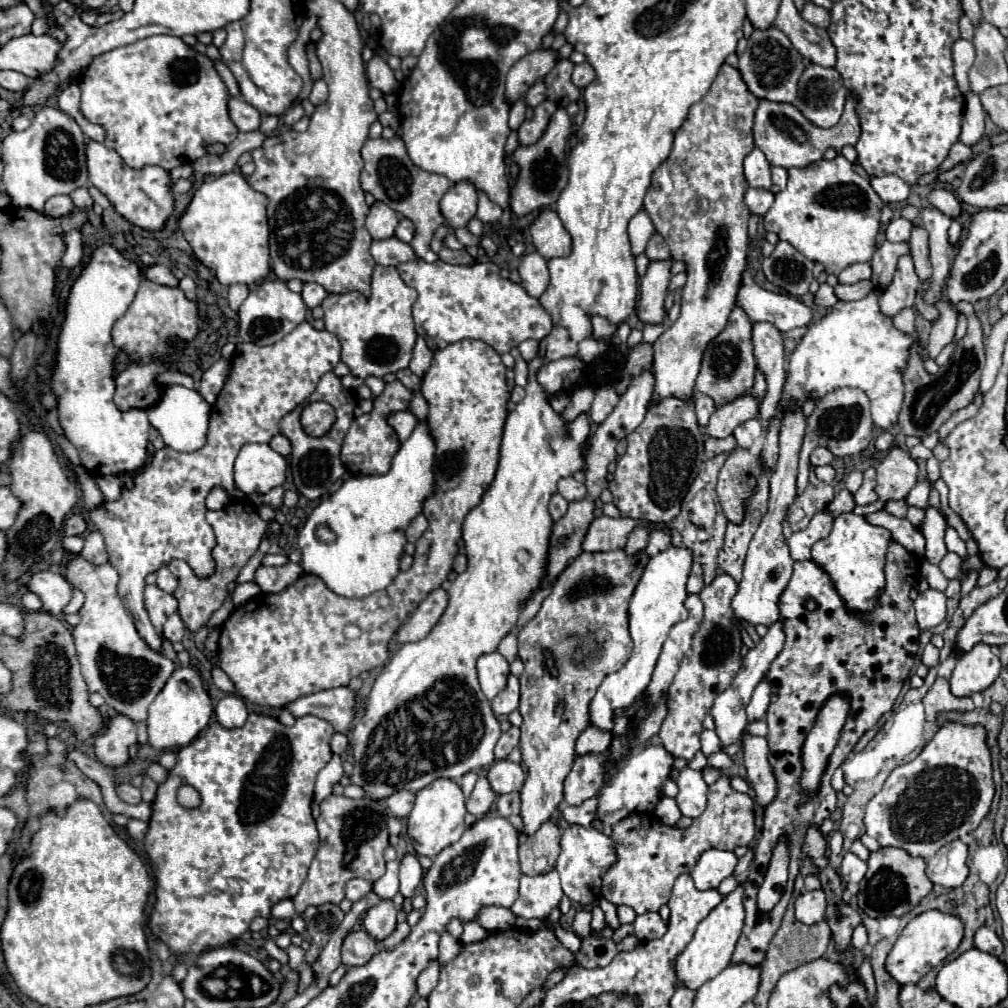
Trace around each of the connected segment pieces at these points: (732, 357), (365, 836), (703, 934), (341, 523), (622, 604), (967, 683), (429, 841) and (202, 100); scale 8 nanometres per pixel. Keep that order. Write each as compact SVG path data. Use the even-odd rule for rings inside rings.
M736 306L728 318L728 326L706 346L700 374L696 378L698 392L710 396L716 406L724 406L746 394L754 386L756 362L752 354L752 322L748 314Z
M332 794L322 800L320 816L316 820L320 832L320 846L300 892L292 898L296 914L302 914L308 906L320 906L326 902L340 904L344 898L344 884L350 878L364 878L376 882L384 874L382 852L388 846L386 818L388 814L384 804L372 798L352 800Z
M738 886L734 892L730 892L696 928L692 942L672 960L674 972L676 972L676 986L684 986L690 990L698 990L702 984L706 984L710 978L718 976L732 958L738 934L742 930L744 922L744 910L742 910L742 886Z
M418 422L414 432L392 458L392 468L382 476L352 476L334 494L322 500L300 530L304 572L316 574L338 596L366 598L384 590L400 572L406 528L422 514L422 504L436 492L434 480L436 440L426 422ZM326 524L336 532L336 540L326 544L314 534L316 526Z
M624 550L596 554L582 552L558 576L550 596L542 602L540 612L518 632L518 656L524 662L524 674L520 676L518 708L524 718L520 726L520 750L522 762L528 766L528 778L524 782L524 788L520 790L524 834L534 834L534 830L538 830L538 826L546 822L562 802L564 778L568 776L576 758L576 738L584 728L590 726L590 702L604 676L620 670L632 654L626 606L638 578L642 576L642 566L646 566L646 562L648 556L644 552L636 556L626 556Z
M980 642L970 652L962 652L950 678L954 696L972 696L988 688L1000 674L1002 664L992 646Z
M438 778L432 784L428 784L426 788L422 788L420 792L416 792L416 802L408 816L408 836L412 840L416 854L434 858L446 846L458 842L466 830L464 814L466 814L464 794L454 780Z
M148 36L100 54L90 62L88 74L80 80L80 88L84 116L106 128L104 144L114 148L130 168L156 164L164 170L172 170L174 166L188 164L206 154L208 144L230 144L238 136L238 128L228 116L230 96L226 84L218 76L212 60L206 54L198 54L176 36Z

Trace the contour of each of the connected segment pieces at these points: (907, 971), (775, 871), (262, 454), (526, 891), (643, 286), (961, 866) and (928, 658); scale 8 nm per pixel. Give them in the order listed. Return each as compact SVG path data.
M940 910L922 912L912 922L908 922L908 926L902 930L902 934L896 940L892 952L888 954L886 970L900 984L916 984L932 968L942 964L958 948L962 938L964 938L964 924L962 924L962 920L958 916L940 912Z
M782 836L772 852L772 860L770 860L764 884L758 890L758 908L762 912L772 910L774 904L780 900L788 880L788 862L790 862L788 842L786 842L786 836Z
M268 444L242 446L234 464L234 482L244 494L268 492L286 480L286 460Z
M556 870L540 876L522 876L520 896L510 910L520 918L545 918L559 906L562 897L563 890Z
M650 260L646 274L640 280L638 316L646 324L664 322L664 298L668 292L672 260Z
M954 840L942 846L942 850L938 850L938 854L928 860L928 878L944 888L958 888L964 884L970 872L966 860L968 846L962 840Z
M926 644L924 654L922 654L922 664L926 664L928 668L938 666L938 648L934 644Z

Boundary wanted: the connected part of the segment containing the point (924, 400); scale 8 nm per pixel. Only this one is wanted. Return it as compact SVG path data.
M958 302L956 310L966 316L968 330L966 330L966 336L956 342L950 362L944 364L936 376L928 374L922 368L922 358L916 354L916 346L910 348L910 358L906 362L906 368L902 370L904 404L902 404L902 410L900 410L900 416L898 416L898 428L906 436L924 438L930 432L936 432L942 426L942 422L948 420L948 416L954 410L964 408L972 400L972 396L976 394L976 390L980 386L980 376L982 376L982 370L984 370L982 322L978 320L978 316L974 312L974 306L970 302Z

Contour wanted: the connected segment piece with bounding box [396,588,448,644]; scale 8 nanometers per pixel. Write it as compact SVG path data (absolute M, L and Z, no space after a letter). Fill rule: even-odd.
M438 588L428 594L428 598L416 608L416 612L408 618L408 622L398 630L398 642L418 642L422 640L432 626L438 622L442 612L448 606L448 594L444 588Z

